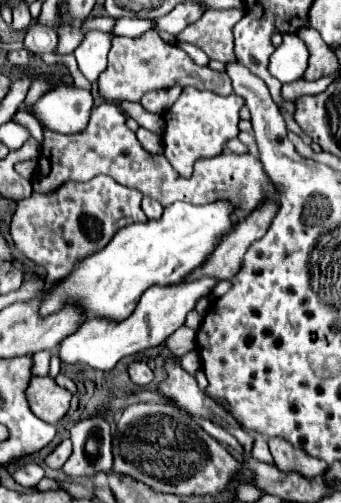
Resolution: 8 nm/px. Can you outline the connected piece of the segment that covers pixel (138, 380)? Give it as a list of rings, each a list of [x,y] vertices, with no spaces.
[[[134,360],[128,364],[128,376],[136,386],[148,386],[154,378],[150,366],[146,362],[140,362],[140,360]]]

